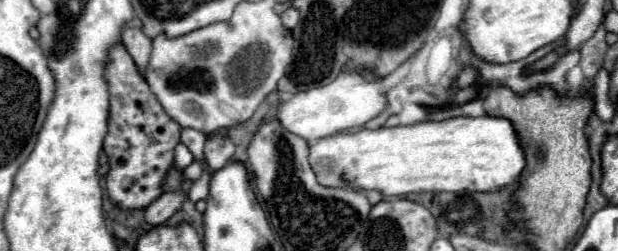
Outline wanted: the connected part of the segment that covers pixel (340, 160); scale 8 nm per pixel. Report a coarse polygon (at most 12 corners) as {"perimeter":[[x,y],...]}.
{"perimeter":[[505,117],[337,133],[325,187],[495,193],[527,165]]}

